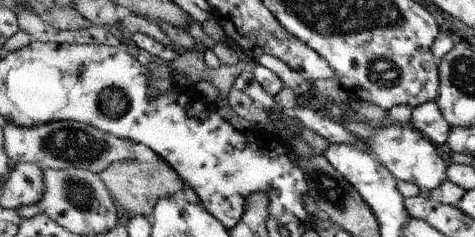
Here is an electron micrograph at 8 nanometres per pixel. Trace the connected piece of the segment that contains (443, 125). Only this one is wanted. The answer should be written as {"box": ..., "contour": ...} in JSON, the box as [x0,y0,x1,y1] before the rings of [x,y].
{"box":[410,101,451,144],"contour":[[[434,101],[412,108],[410,124],[414,129],[424,134],[433,144],[445,144],[451,127],[439,114],[440,110]]]}

